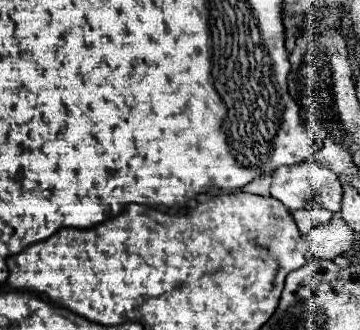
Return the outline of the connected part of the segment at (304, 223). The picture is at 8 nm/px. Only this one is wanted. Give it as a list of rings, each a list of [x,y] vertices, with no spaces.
[[[298,209],[292,213],[296,217],[296,223],[298,223],[298,229],[302,231],[302,235],[308,235],[308,231],[316,225],[328,223],[332,217],[332,213],[326,209]]]

